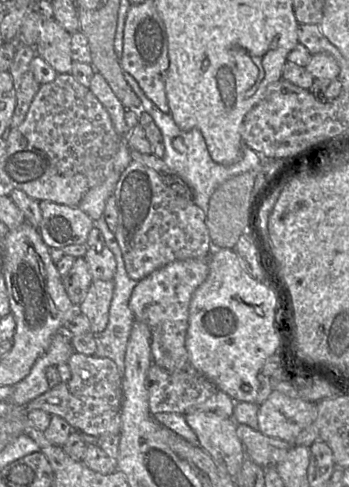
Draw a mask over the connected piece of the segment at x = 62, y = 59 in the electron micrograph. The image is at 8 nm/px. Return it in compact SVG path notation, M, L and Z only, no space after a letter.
M44 18L35 52L58 74L70 73L72 67L71 34L54 18Z

